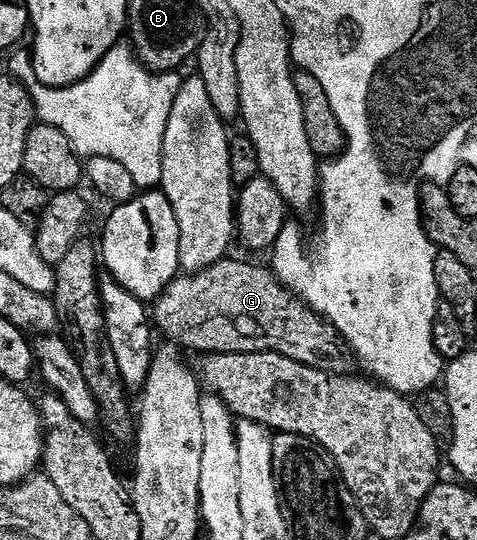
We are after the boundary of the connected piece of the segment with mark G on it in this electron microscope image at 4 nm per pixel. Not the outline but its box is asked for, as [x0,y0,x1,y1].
[152,258,346,373]

